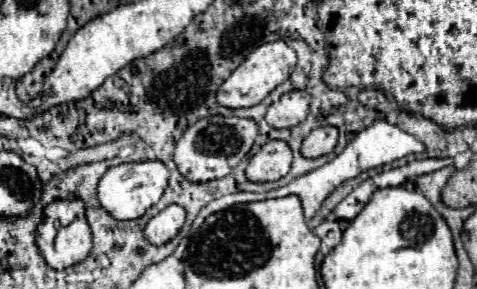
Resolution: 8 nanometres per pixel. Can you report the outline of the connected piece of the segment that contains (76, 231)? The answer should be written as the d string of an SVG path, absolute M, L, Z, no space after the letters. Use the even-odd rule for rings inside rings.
M79 196L57 198L45 206L41 222L37 226L37 248L45 256L47 264L55 270L63 270L81 262L91 252L91 228L85 218L85 202Z

